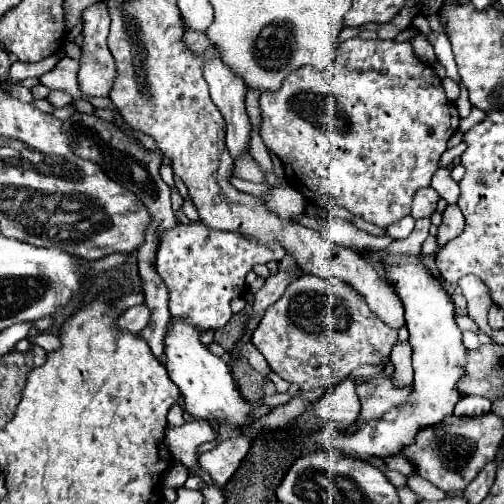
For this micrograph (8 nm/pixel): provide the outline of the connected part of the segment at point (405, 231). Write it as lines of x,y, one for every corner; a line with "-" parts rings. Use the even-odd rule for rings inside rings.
405,216
403,220
397,220
397,224
391,224
387,228
387,234
391,238
405,238
405,236
409,236
413,232
413,226
415,226
413,216

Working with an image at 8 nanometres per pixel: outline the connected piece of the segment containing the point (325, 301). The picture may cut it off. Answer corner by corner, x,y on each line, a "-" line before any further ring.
303,274
293,280
285,294
265,312
263,320
251,334
251,342
265,356
275,374
291,384
297,384
303,392
309,392
315,388
337,386
363,364
387,364
391,348
397,344
397,332
393,332
387,324
381,324
381,320
369,312
365,298
349,288
349,284

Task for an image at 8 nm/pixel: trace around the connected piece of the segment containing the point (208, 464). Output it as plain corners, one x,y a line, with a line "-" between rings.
243,434
219,442
217,448
199,454
199,464
219,486
225,486
229,476
233,476
233,472
239,468
241,460
245,458
249,442
251,442
249,436

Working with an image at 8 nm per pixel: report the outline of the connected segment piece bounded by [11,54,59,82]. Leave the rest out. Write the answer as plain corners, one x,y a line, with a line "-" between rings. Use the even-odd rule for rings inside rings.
53,54
41,62
35,62
35,64
23,64
23,62
13,62
11,66
11,82
19,82
19,80
25,80
25,78
39,78
41,74
49,72
55,64
59,62
59,56

